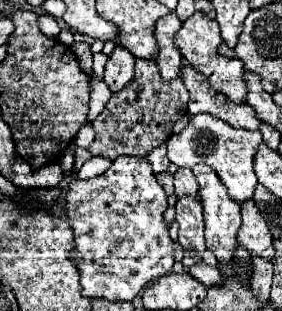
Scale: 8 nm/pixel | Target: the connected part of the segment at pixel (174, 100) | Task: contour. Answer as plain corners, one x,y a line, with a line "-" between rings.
137,59
135,75
123,91
117,91
107,101
105,109
93,123
95,141
91,143
91,155
101,155
107,159
117,159
119,155
133,155
133,157
147,157
157,145
165,143
173,131
173,125
185,115
187,111
189,91
183,85
183,79
177,77
171,83
163,83
159,75
159,67
155,61

